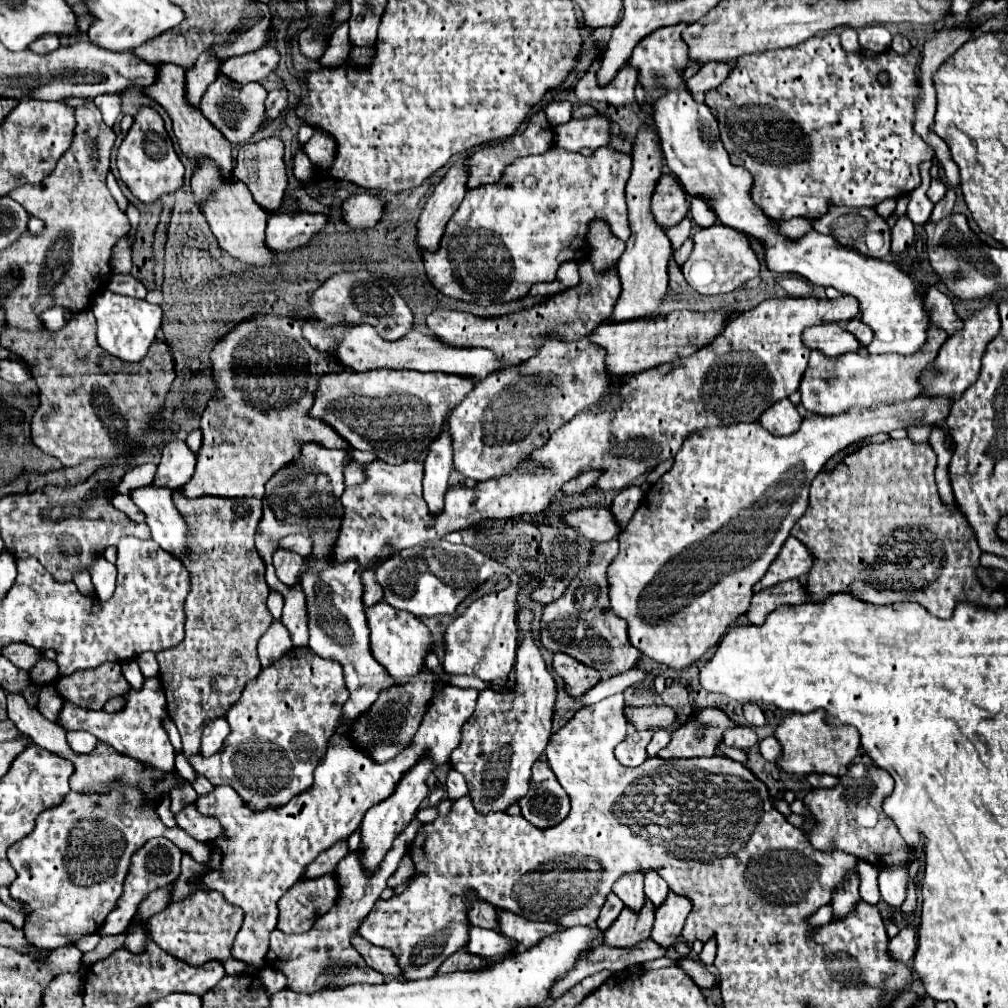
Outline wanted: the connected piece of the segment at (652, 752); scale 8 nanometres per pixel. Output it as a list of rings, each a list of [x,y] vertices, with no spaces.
[[[657,730],[655,732],[655,736],[653,736],[653,740],[649,742],[649,746],[647,746],[647,756],[651,758],[651,756],[657,756],[657,752],[661,750],[661,748],[665,748],[667,744],[671,742],[671,734],[669,734],[669,730]]]

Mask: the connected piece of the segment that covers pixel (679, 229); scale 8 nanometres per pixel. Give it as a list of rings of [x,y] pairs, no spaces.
[[[689,218],[681,220],[679,224],[675,224],[675,226],[667,228],[667,230],[665,230],[665,234],[667,234],[667,238],[671,240],[673,248],[679,248],[679,246],[681,246],[689,236],[691,236],[691,220],[689,220]]]

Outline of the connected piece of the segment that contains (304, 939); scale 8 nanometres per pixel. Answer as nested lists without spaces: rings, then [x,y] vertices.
[[[415,818],[405,832],[401,832],[393,848],[387,852],[385,860],[381,862],[381,868],[377,870],[373,878],[363,876],[361,864],[359,864],[359,852],[347,854],[335,868],[333,876],[339,880],[339,904],[331,908],[325,916],[321,916],[315,926],[309,932],[303,934],[283,934],[279,930],[271,932],[271,948],[267,954],[267,966],[283,972],[289,978],[289,988],[295,992],[317,992],[321,988],[343,988],[349,984],[359,984],[359,982],[369,982],[369,984],[379,984],[383,982],[383,974],[375,972],[369,968],[363,960],[363,956],[353,948],[351,938],[357,934],[359,924],[363,922],[363,916],[371,912],[373,904],[385,890],[387,878],[397,870],[399,860],[405,856],[411,840],[415,838],[421,822]]]

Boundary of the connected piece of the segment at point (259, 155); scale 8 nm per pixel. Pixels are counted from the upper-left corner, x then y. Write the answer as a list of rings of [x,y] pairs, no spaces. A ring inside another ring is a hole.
[[[263,138],[255,144],[247,144],[239,150],[237,156],[237,166],[235,166],[235,178],[245,182],[249,188],[249,192],[253,194],[253,200],[267,212],[273,212],[277,208],[281,208],[283,204],[283,194],[287,190],[287,168],[283,164],[283,142],[279,138]],[[257,166],[261,166],[261,178],[257,178],[257,182],[253,182]]]

